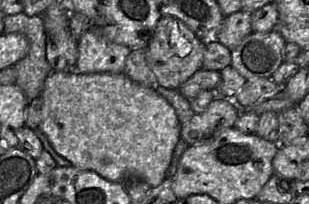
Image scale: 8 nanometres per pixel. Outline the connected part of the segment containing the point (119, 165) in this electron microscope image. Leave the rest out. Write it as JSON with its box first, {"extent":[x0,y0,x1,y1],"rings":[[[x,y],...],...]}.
{"extent":[39,71,180,188],"rings":[[[78,71],[51,72],[43,85],[40,93],[43,100],[43,120],[39,130],[45,134],[50,145],[62,158],[68,160],[71,166],[80,170],[94,171],[104,179],[125,183],[127,181],[142,181],[151,188],[159,186],[165,179],[165,173],[170,165],[174,148],[180,139],[180,123],[173,107],[153,88],[145,87],[133,82],[123,72],[122,73],[79,73]]]}

